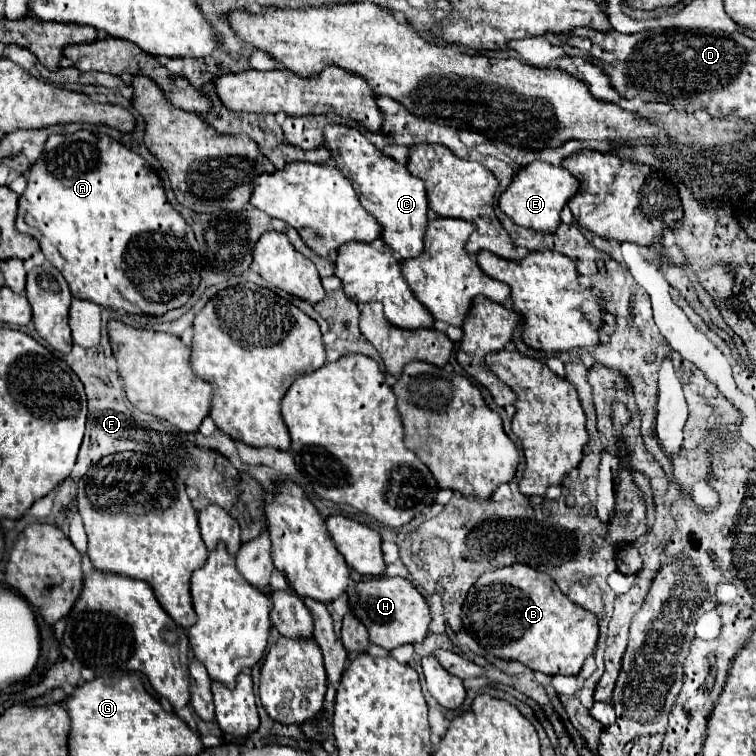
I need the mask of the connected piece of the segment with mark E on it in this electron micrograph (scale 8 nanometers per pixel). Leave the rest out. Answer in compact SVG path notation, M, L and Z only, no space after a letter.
M534 160L530 166L524 166L516 176L508 190L500 196L500 210L512 218L518 226L534 228L540 232L554 232L560 224L560 212L566 202L578 192L580 182L564 168L556 168L544 160Z

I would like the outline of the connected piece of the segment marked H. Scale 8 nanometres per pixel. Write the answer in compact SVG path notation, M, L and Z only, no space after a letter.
M378 578L370 582L358 582L350 596L350 610L364 622L370 634L370 642L386 650L394 650L402 644L422 642L428 636L428 626L432 622L430 608L424 596L404 578Z

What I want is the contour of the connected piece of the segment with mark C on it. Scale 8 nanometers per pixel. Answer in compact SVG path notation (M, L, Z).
M346 124L326 126L326 146L332 150L336 166L358 190L362 206L382 224L382 238L398 258L418 258L424 252L428 224L428 190L404 164L382 154L358 128Z

